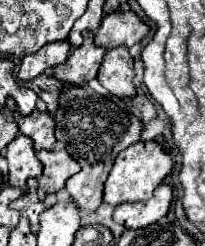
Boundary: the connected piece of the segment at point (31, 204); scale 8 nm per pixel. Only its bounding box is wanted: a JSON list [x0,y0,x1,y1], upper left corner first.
[17,178,55,216]

